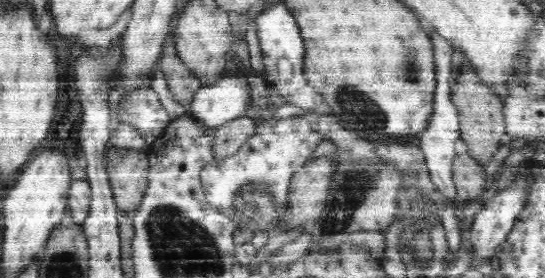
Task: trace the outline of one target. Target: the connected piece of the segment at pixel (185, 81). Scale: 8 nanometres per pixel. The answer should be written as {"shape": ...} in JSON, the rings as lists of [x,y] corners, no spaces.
{"shape":[[[168,41],[165,46],[159,59],[164,78],[175,101],[187,107],[203,82],[179,58],[172,41]]]}

